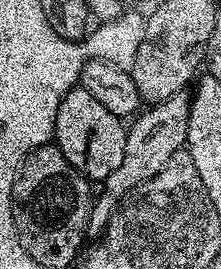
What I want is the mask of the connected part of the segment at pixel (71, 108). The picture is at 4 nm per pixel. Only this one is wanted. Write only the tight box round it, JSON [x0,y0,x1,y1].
[54,88,127,180]

